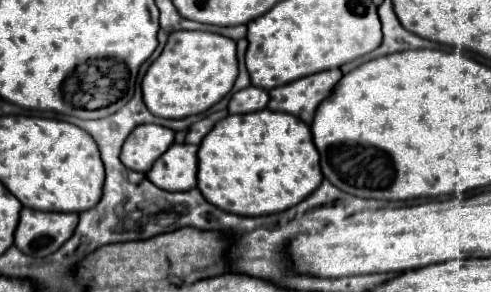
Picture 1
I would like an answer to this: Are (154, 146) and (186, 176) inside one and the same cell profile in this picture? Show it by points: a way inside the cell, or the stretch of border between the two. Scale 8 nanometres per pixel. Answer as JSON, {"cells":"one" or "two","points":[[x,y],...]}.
{"cells":"two","points":[[146,174],[148,173],[148,171],[150,171],[152,165],[154,165],[154,163],[164,153],[166,153],[166,151],[175,142]]}

